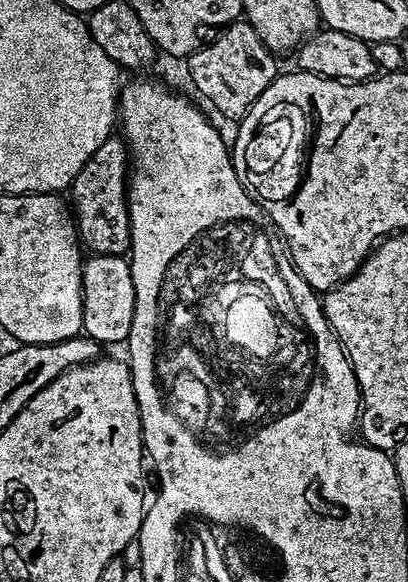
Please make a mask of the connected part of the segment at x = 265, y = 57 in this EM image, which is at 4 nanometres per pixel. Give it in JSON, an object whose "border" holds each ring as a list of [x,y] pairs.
{"border":[[[245,20],[230,23],[217,37],[207,41],[188,58],[190,78],[194,81],[195,88],[224,117],[234,118],[233,120],[241,120],[252,108],[252,104],[260,100],[264,88],[268,88],[268,84],[272,84],[278,77],[280,67],[274,61],[275,55]]]}

